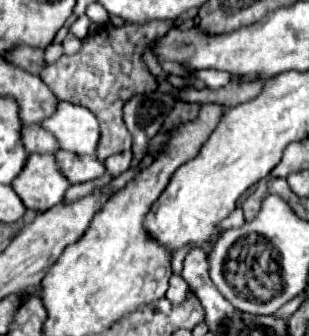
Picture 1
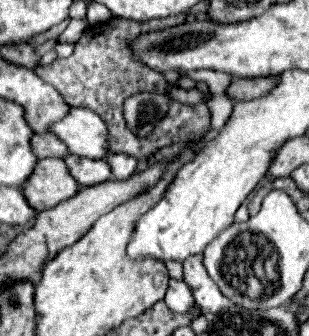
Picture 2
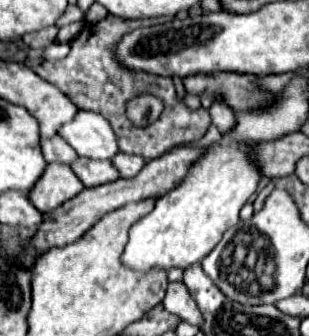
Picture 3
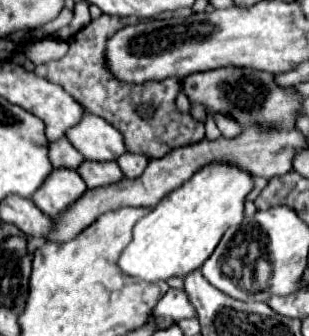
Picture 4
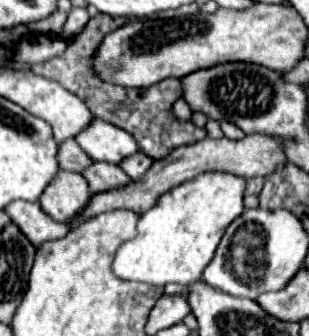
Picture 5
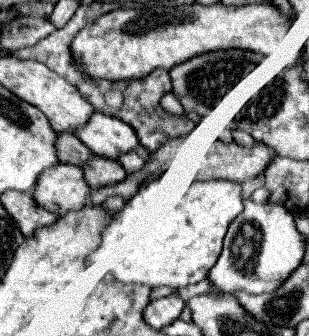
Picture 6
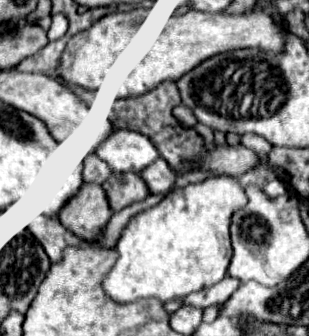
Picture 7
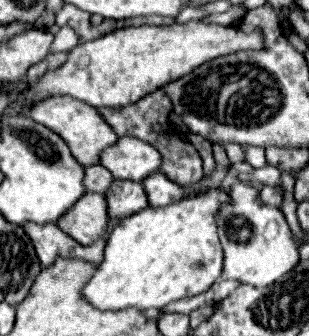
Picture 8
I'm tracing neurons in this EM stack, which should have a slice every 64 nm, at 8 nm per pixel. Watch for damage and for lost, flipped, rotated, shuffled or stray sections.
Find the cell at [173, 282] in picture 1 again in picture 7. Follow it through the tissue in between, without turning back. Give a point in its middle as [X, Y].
[186, 320]

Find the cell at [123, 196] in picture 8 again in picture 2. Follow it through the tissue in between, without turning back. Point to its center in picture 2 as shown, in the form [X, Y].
[90, 173]

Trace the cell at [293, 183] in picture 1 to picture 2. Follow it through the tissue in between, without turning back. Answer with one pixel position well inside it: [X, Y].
[308, 177]

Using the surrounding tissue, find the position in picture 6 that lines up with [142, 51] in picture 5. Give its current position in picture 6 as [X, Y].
[133, 39]

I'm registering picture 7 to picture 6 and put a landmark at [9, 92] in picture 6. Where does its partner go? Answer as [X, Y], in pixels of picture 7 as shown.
[4, 103]

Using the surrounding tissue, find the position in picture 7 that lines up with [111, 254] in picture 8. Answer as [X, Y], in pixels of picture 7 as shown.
[120, 250]

